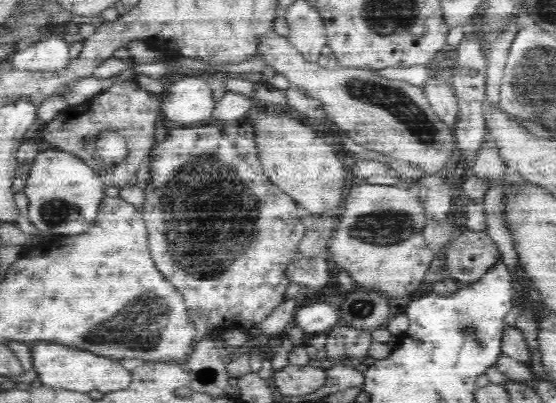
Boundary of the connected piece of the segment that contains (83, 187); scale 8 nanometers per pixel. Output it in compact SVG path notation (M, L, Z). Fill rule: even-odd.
M49 145L43 151L39 150L31 164L23 189L29 199L25 217L30 225L43 235L85 233L97 219L105 188L102 178L80 156L56 145Z

